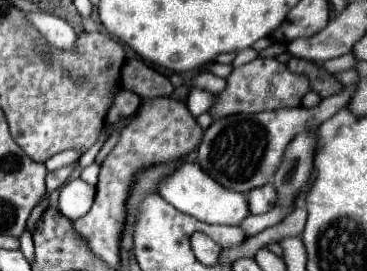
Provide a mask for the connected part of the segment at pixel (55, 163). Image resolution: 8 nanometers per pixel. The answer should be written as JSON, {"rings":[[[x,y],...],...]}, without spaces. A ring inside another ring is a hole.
{"rings":[[[62,151],[62,153],[54,155],[54,157],[50,157],[44,165],[46,165],[46,171],[56,171],[56,169],[62,169],[62,167],[78,161],[78,159],[80,159],[78,151]]]}

